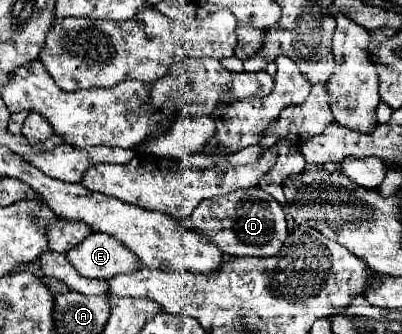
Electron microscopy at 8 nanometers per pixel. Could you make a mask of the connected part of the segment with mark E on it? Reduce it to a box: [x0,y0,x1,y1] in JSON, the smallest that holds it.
[67,232,141,280]

